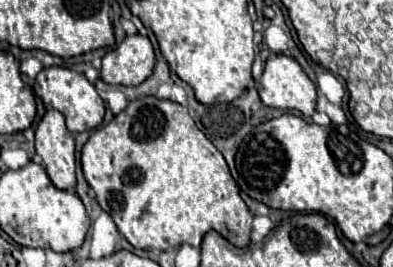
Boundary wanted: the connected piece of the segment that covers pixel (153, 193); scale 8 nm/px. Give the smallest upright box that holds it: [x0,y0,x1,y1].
[81,95,253,249]

